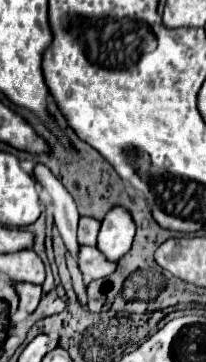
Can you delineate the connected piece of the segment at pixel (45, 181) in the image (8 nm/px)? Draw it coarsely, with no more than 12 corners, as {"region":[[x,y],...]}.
{"region":[[36,165],[34,175],[54,201],[56,223],[70,255],[78,257],[80,215],[72,195]]}

